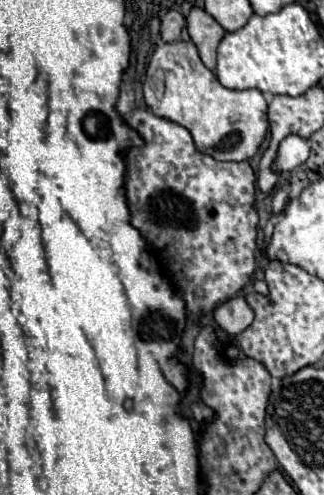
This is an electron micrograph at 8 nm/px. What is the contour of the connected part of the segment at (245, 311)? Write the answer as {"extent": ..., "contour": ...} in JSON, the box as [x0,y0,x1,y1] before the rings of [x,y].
{"extent":[213,297,253,335],"contour":[[[233,297],[227,303],[219,305],[213,313],[215,323],[229,335],[245,331],[253,323],[253,311],[243,297]]]}

